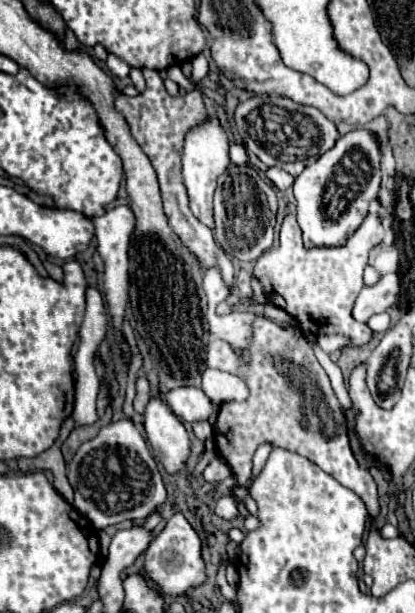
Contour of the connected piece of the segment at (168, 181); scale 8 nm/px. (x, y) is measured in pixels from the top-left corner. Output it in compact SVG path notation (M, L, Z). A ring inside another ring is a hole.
M144 69L144 77L146 77L146 85L148 85L146 91L136 95L136 97L118 95L116 109L126 117L134 139L140 143L144 153L150 157L150 161L158 173L162 201L164 201L164 213L166 213L168 223L174 229L174 233L200 259L204 269L218 265L222 269L224 281L228 285L234 285L234 267L230 263L230 257L222 251L222 247L216 247L214 237L212 237L212 229L202 225L190 213L188 197L186 197L186 185L182 185L182 141L184 141L186 133L190 129L194 129L194 125L198 125L198 121L202 121L202 117L208 117L206 105L202 101L202 93L198 89L192 89L192 91L186 91L184 95L170 97L164 89L162 79L158 77L158 71Z

